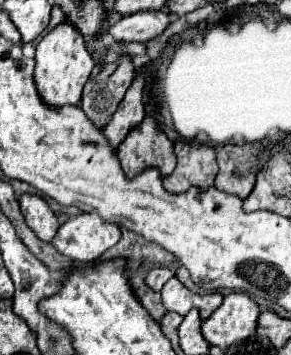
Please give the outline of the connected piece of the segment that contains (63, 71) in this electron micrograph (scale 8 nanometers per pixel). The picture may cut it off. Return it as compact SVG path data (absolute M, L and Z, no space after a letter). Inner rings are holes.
M70 21L56 25L52 31L48 31L46 37L42 37L42 41L36 47L34 79L36 79L36 87L42 95L42 99L54 107L68 105L68 103L78 105L82 89L84 89L94 65L96 63L84 45L82 33Z

